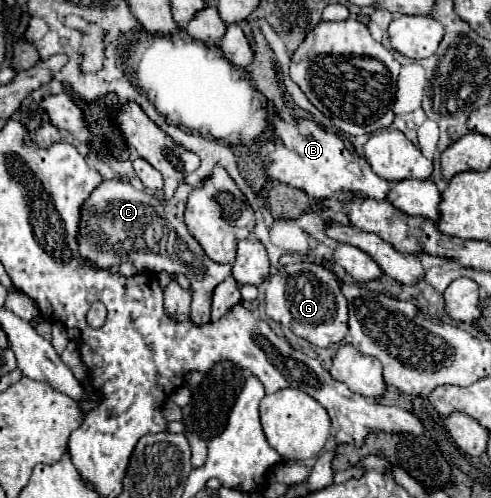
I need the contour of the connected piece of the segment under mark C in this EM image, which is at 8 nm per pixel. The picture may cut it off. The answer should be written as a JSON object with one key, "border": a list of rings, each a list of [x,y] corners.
{"border":[[[104,181],[94,189],[90,199],[84,203],[80,219],[80,255],[96,267],[112,267],[124,261],[132,261],[142,271],[152,273],[184,273],[192,287],[192,313],[194,323],[210,321],[210,295],[212,289],[230,275],[230,265],[214,263],[188,233],[184,221],[180,221],[162,201],[150,193],[134,187],[128,181]]]}

